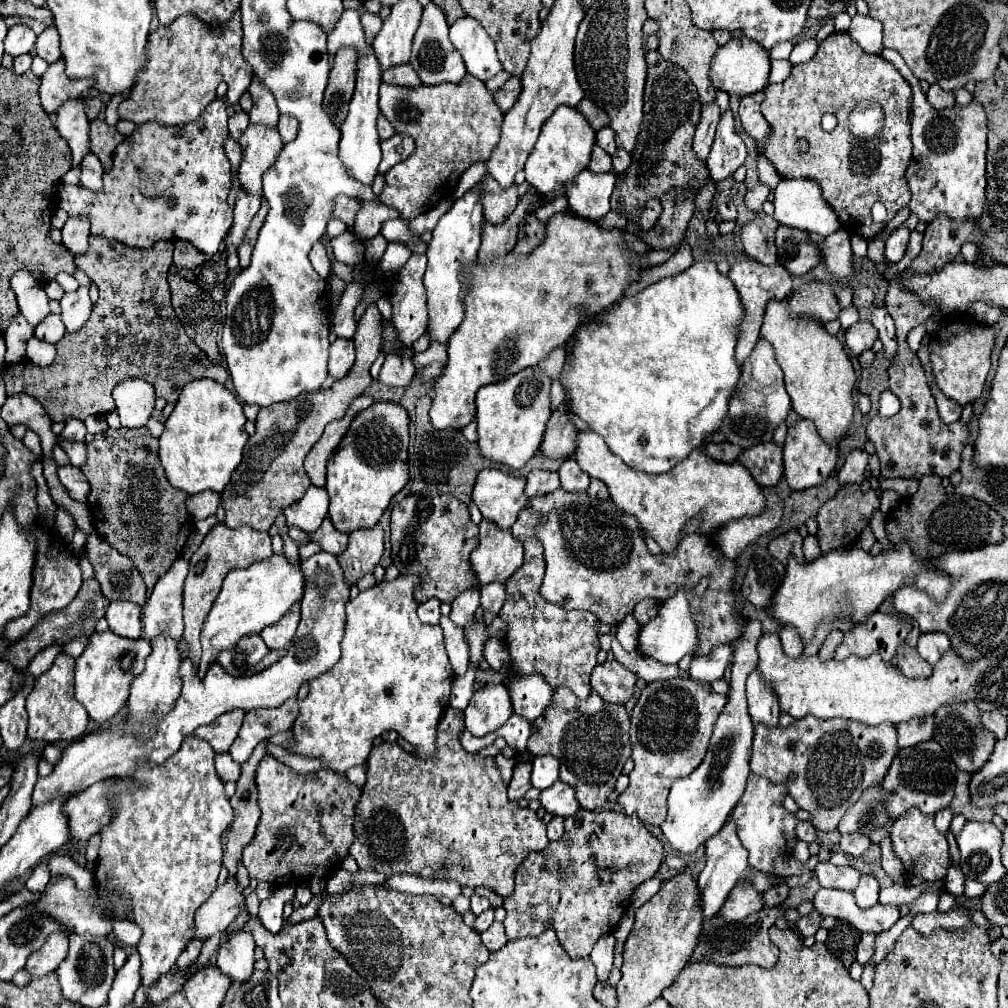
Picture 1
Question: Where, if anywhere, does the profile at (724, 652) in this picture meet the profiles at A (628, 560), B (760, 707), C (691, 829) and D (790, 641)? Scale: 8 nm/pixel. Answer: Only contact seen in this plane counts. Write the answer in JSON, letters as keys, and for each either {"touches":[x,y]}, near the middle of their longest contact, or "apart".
{"A":{"touches":[712,649]},"B":"apart","C":{"touches":[730,657]},"D":"apart"}

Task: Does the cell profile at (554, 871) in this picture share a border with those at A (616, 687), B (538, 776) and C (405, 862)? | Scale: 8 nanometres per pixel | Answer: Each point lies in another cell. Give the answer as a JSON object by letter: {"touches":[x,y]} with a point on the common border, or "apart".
{"A":"apart","B":"apart","C":{"touches":[520,864]}}

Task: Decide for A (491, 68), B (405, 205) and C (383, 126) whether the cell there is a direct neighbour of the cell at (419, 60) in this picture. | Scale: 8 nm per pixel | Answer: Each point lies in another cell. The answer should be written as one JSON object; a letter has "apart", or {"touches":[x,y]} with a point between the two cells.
{"A":{"touches":[456,49]},"B":{"touches":[444,81]},"C":"apart"}

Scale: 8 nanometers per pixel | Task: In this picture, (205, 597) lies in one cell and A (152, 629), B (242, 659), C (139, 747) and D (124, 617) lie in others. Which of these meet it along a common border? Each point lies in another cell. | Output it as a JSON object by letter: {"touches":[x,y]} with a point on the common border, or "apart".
{"A":{"touches":[182,598]},"B":"apart","C":{"touches":[192,664]},"D":"apart"}

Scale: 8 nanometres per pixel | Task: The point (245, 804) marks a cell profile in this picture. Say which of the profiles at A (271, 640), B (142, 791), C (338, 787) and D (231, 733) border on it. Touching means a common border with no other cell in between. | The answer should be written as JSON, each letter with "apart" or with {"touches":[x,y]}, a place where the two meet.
{"A":"apart","B":{"touches":[226,829]},"C":{"touches":[258,807]},"D":"apart"}

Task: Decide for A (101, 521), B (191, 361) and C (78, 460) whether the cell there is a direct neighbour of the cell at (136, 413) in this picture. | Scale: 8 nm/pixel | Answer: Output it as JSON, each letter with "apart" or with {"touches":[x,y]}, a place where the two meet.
{"A":{"touches":[133,427]},"B":{"touches":[131,377]},"C":"apart"}

